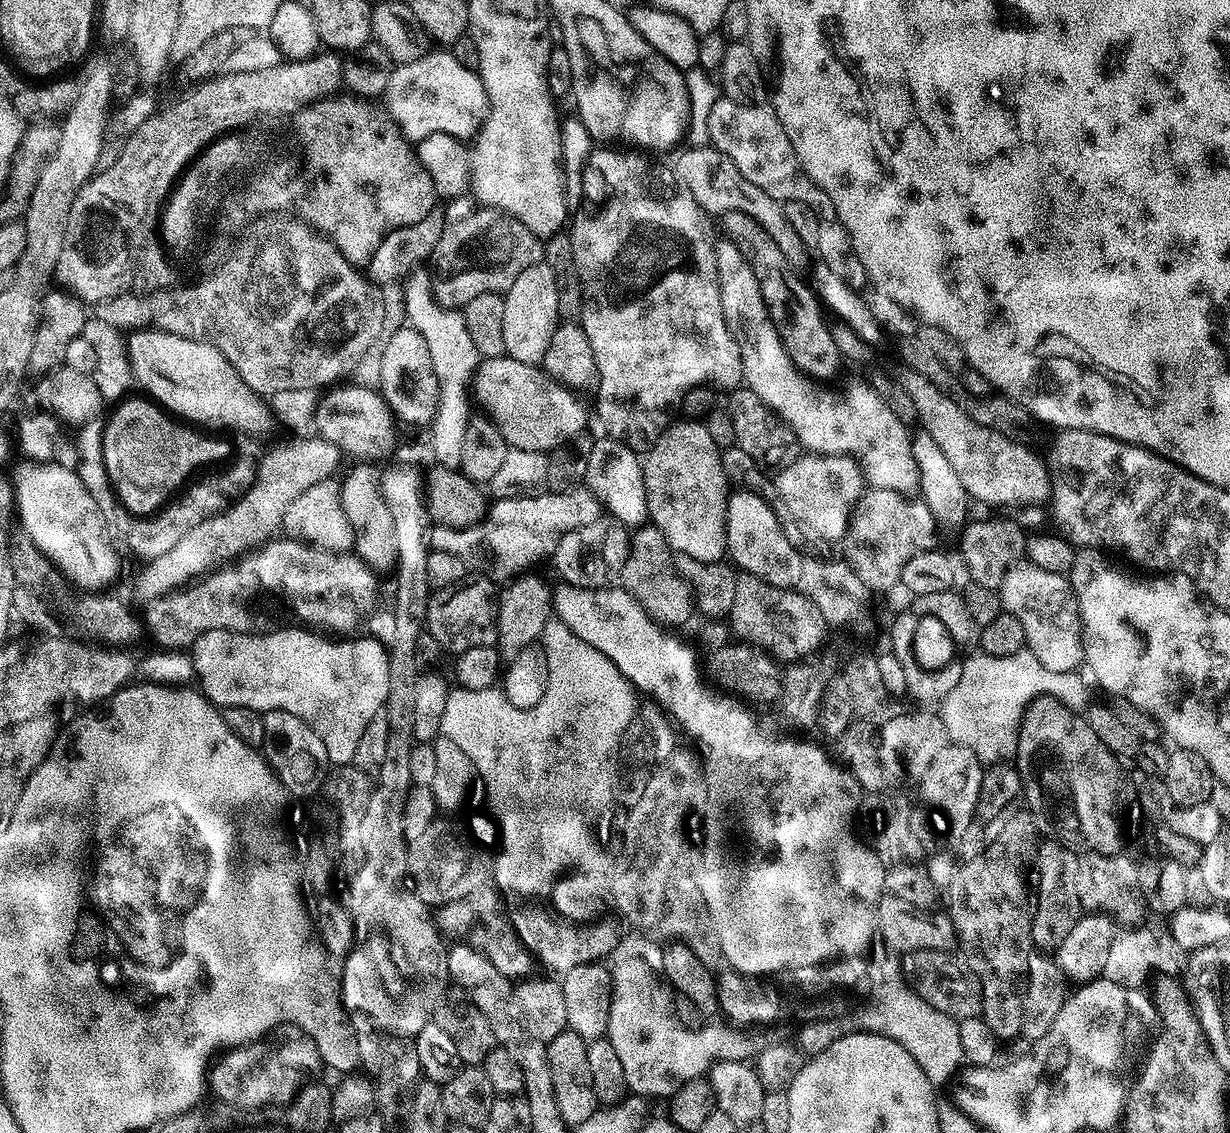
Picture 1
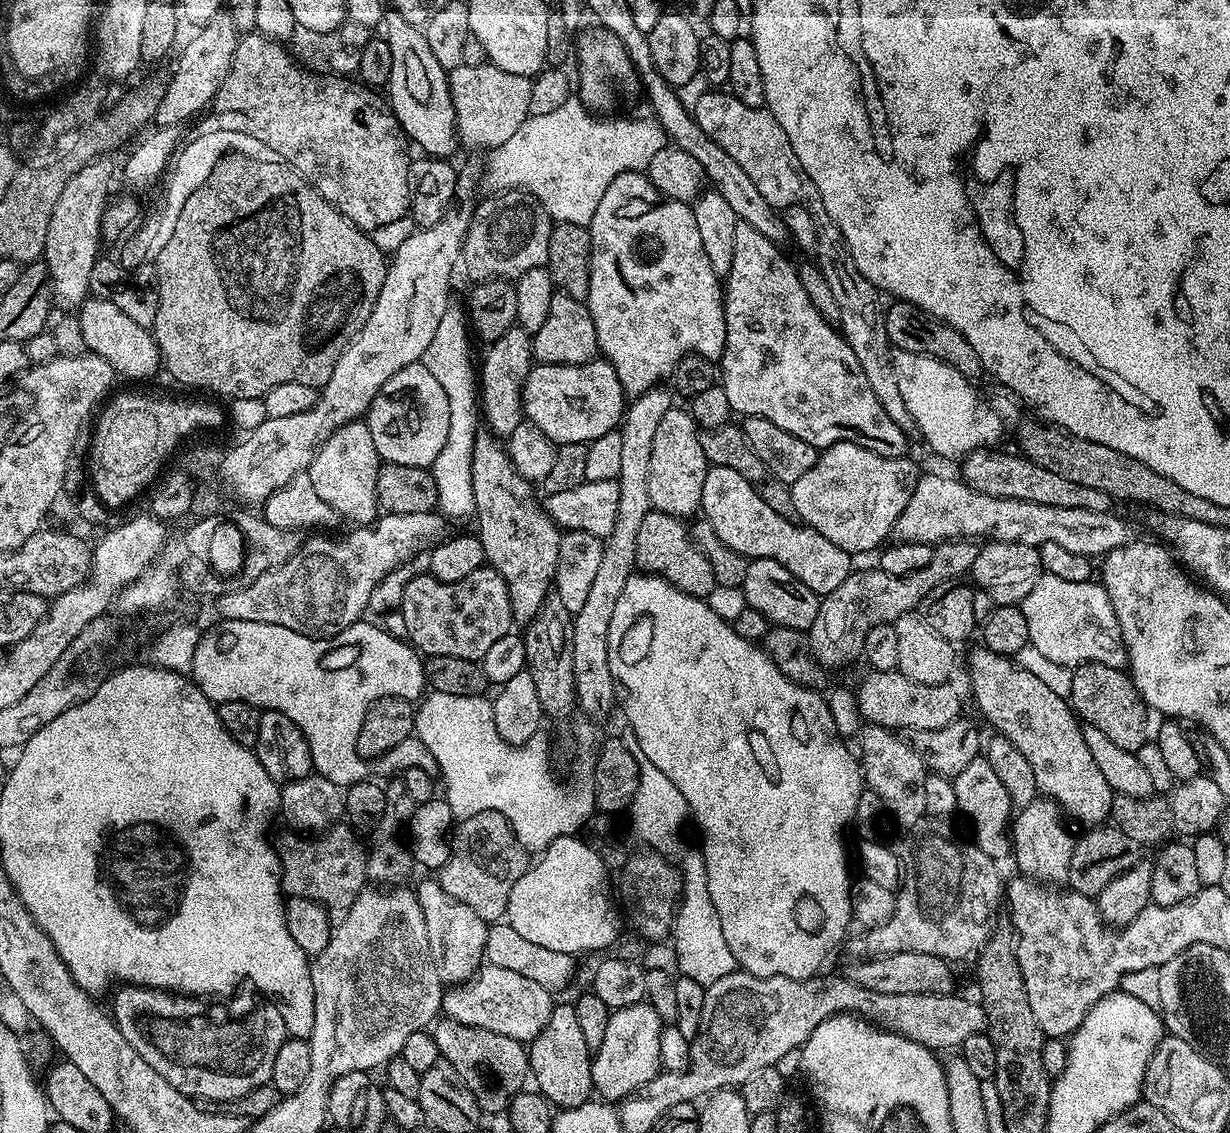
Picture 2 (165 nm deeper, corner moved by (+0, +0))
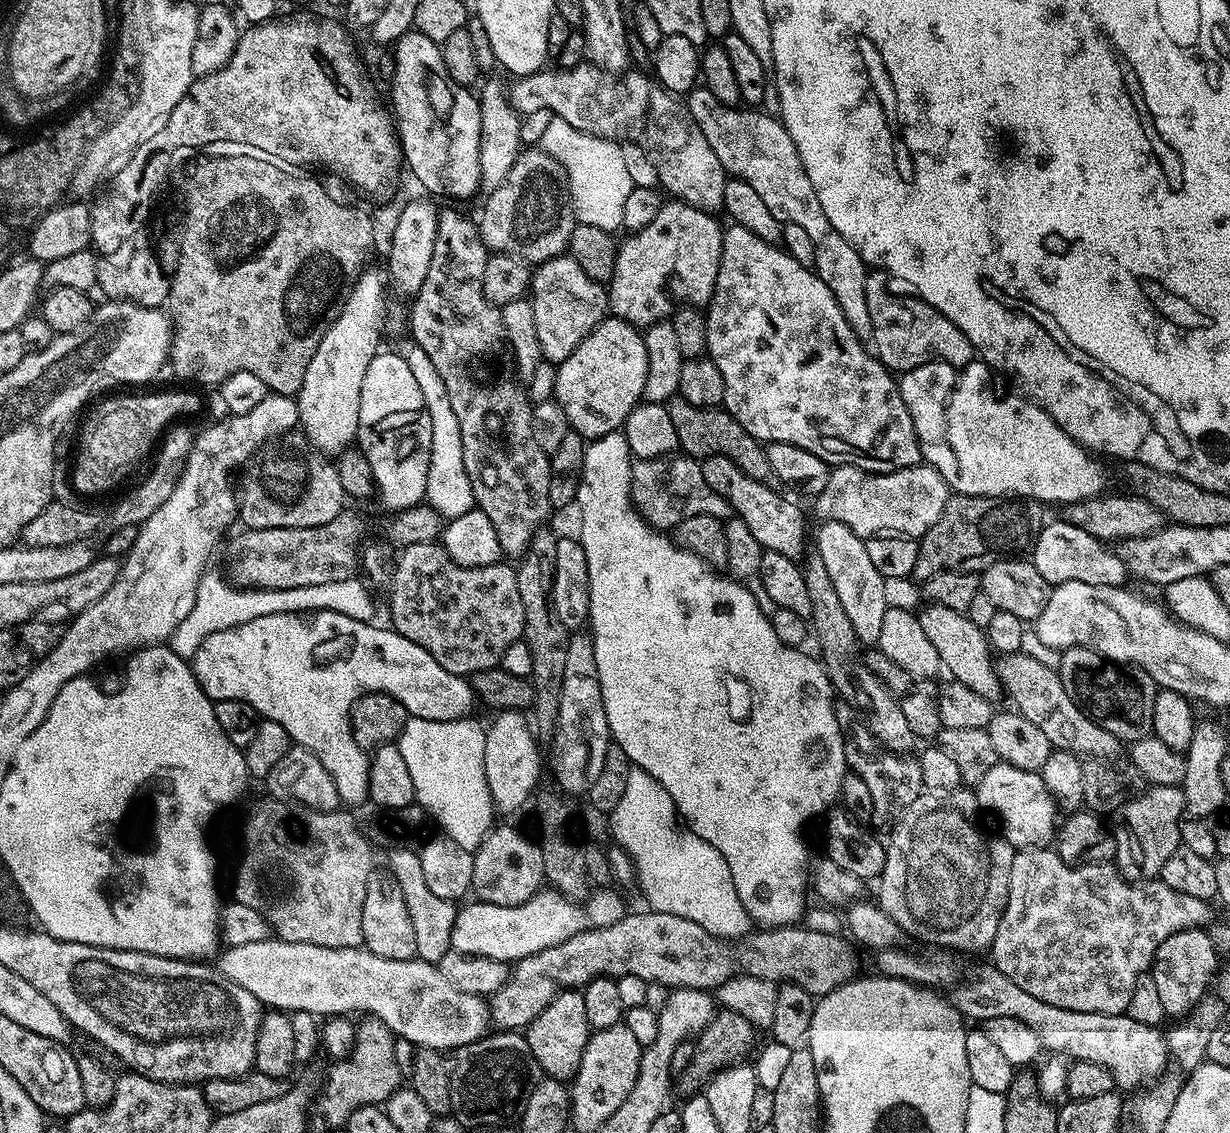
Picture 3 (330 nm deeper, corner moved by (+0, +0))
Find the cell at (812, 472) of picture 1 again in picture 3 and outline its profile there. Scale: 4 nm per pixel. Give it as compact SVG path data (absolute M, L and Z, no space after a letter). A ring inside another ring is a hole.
M923 462L897 472L867 472L856 464L842 464L829 471L826 486L815 493L814 500L821 521L841 523L860 537L895 534L919 538L938 522L949 495L942 474Z

